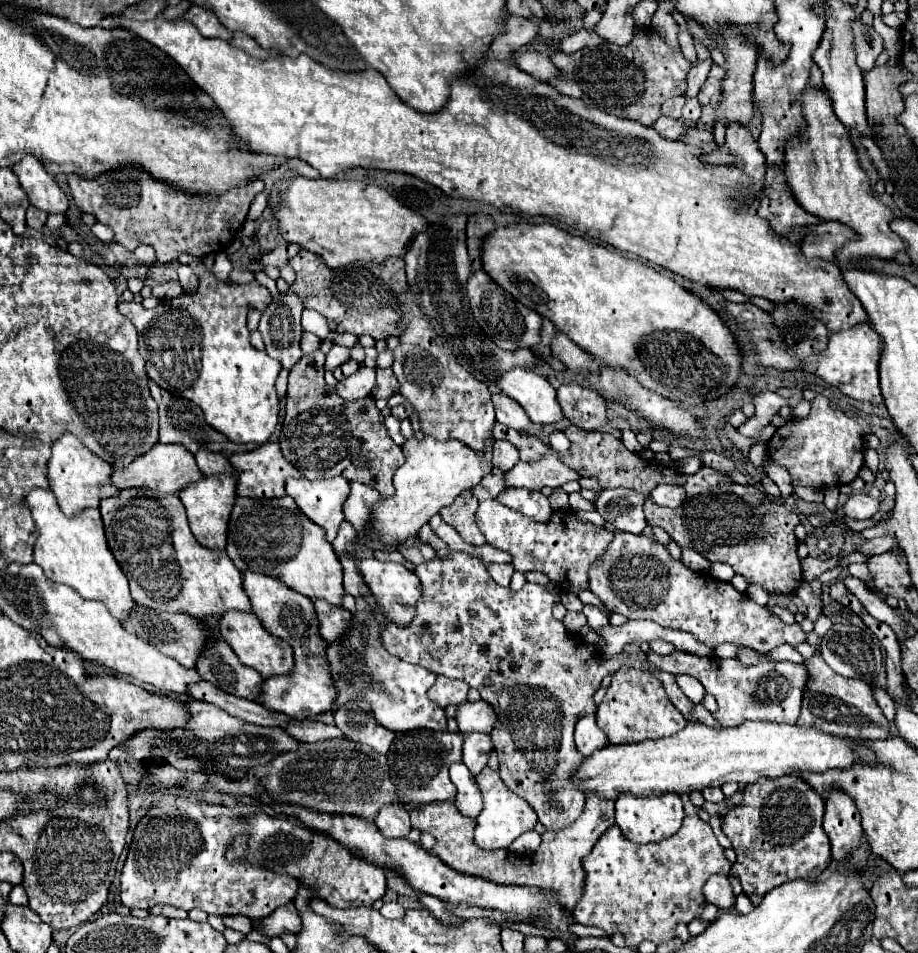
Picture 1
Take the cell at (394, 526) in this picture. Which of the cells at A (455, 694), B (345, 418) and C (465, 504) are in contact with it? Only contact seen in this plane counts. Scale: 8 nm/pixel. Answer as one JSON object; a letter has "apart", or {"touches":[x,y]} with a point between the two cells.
{"A":"apart","B":{"touches":[394,473]},"C":{"touches":[453,500]}}

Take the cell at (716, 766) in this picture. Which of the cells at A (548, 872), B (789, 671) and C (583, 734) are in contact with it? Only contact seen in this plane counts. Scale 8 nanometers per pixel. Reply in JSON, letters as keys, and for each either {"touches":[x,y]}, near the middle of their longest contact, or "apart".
{"A":{"touches":[601,795]},"B":{"touches":[760,720]},"C":{"touches":[596,751]}}

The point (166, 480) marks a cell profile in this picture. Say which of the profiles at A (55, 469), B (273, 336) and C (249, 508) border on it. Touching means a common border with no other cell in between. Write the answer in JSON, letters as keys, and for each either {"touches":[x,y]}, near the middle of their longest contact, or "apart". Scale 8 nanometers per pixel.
{"A":{"touches":[110,481]},"B":"apart","C":"apart"}

